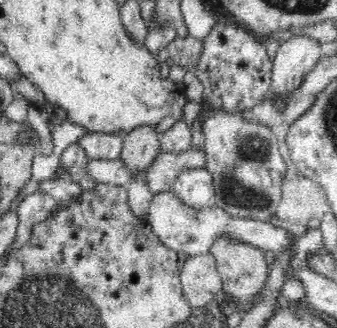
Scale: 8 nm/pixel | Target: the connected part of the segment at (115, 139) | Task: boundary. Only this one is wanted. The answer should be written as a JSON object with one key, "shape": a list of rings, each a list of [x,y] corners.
{"shape":[[[86,133],[78,138],[77,143],[94,160],[116,160],[119,158],[123,137],[104,133]]]}

